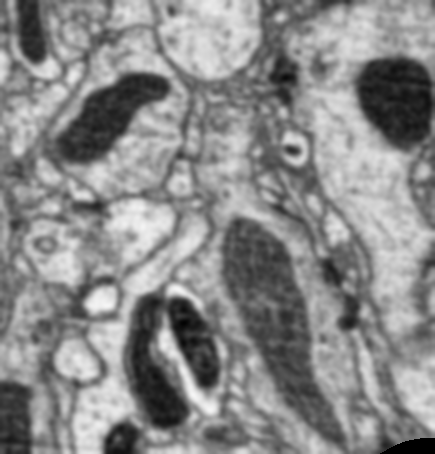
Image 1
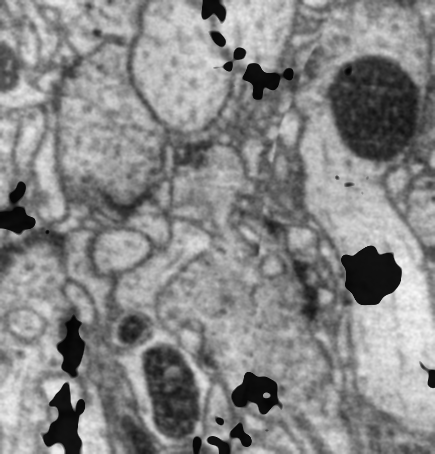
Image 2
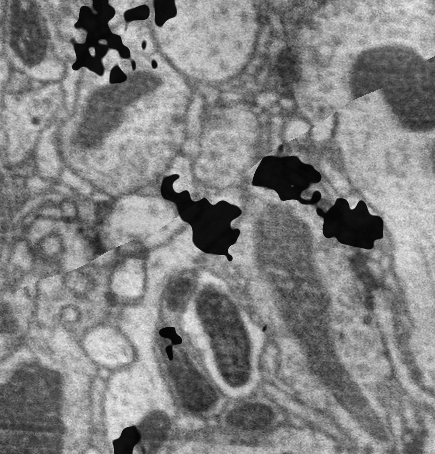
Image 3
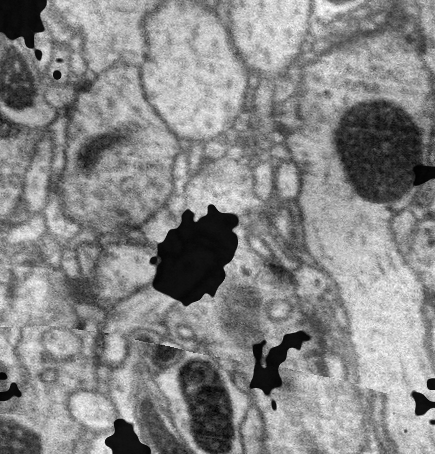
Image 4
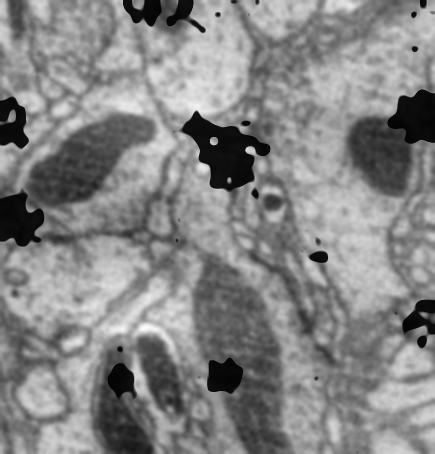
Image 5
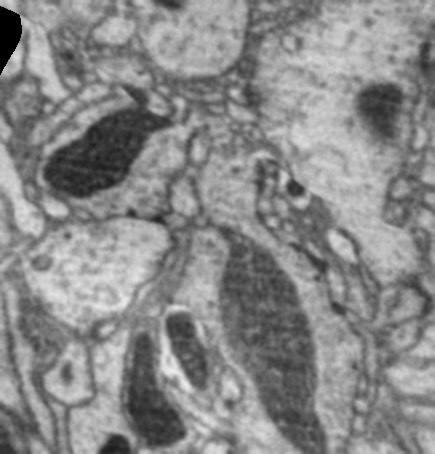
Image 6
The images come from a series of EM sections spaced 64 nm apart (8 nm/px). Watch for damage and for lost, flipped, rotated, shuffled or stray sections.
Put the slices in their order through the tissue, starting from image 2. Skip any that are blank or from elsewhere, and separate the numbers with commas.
2, 4, 3, 1, 5, 6

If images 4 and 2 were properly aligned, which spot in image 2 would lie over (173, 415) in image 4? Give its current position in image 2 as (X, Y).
(136, 396)

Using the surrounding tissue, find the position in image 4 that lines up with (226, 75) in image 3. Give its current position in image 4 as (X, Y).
(214, 127)

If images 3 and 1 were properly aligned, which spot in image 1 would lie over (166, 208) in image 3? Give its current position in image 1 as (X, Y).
(165, 211)

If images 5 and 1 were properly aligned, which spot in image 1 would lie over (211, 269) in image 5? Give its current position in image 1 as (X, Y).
(235, 224)

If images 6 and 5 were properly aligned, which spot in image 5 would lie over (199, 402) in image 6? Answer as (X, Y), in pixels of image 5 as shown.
(168, 420)

